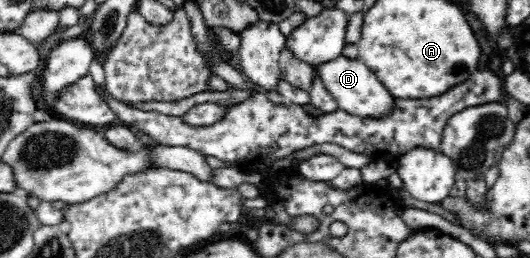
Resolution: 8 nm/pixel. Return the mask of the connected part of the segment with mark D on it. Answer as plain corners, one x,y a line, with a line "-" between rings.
341,55
337,59
319,63
315,67
315,76
321,79
323,86
337,100
338,109
369,118
388,116
388,113
392,110
394,97
377,81
377,77
358,57
350,59

